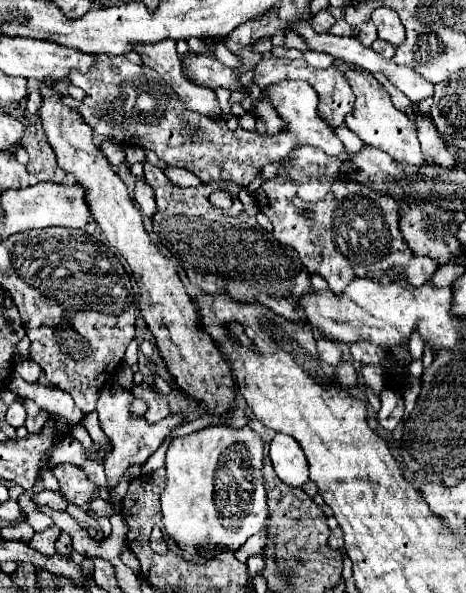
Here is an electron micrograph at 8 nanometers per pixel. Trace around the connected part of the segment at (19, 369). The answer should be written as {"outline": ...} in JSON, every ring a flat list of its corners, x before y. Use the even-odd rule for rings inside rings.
{"outline":[[24,359,24,361,16,363,16,373,18,373,22,379,26,379,28,383,36,383,38,377,40,377,40,373,42,373,42,369,40,369,38,363,34,363,34,361,30,361,30,359]]}

